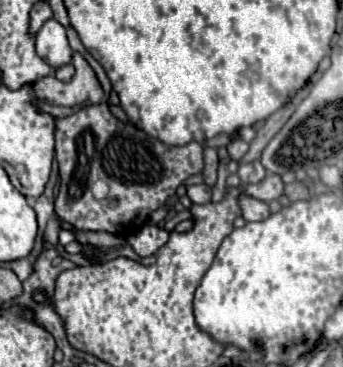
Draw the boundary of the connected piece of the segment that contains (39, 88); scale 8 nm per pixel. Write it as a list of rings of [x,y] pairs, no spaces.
[[[74,54],[72,64],[75,74],[70,82],[60,82],[54,76],[46,76],[32,86],[40,110],[52,114],[54,118],[70,116],[72,112],[80,110],[90,100],[90,96],[92,104],[102,102],[104,92],[88,62],[80,54]]]

